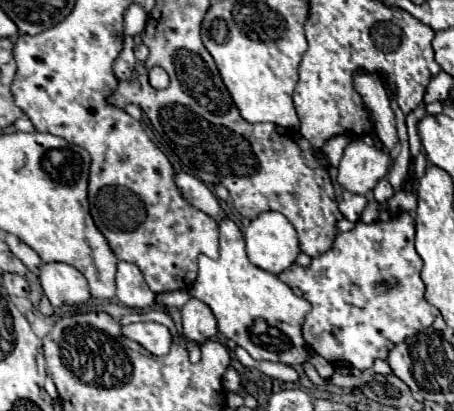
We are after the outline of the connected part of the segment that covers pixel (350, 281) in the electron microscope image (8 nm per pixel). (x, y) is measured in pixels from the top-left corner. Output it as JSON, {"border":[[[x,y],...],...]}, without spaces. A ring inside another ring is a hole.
{"border":[[[400,211],[400,213],[394,213],[388,221],[374,221],[374,223],[370,223],[370,225],[358,221],[352,231],[348,231],[348,233],[338,233],[338,235],[336,235],[336,241],[334,241],[334,245],[332,245],[332,249],[328,249],[328,253],[324,253],[324,255],[312,259],[310,267],[292,265],[292,267],[288,267],[284,273],[280,273],[278,277],[280,277],[286,285],[290,285],[290,289],[292,289],[298,297],[306,299],[306,301],[312,305],[312,313],[308,313],[306,323],[304,323],[304,329],[302,329],[308,347],[310,347],[312,351],[316,351],[318,355],[322,355],[324,359],[328,359],[330,363],[348,361],[348,363],[350,363],[352,367],[356,367],[356,369],[368,369],[368,367],[372,367],[374,359],[386,359],[388,349],[390,349],[392,345],[404,341],[406,337],[410,337],[410,335],[418,333],[420,329],[426,329],[426,327],[430,327],[430,325],[434,323],[434,317],[436,317],[438,309],[436,309],[432,303],[428,303],[426,297],[424,297],[424,293],[426,293],[426,283],[422,281],[420,271],[422,271],[422,261],[420,261],[420,255],[418,255],[416,249],[414,249],[414,221],[412,221],[412,217],[410,217],[406,211]],[[374,241],[380,241],[380,243],[382,243],[382,249],[380,249],[380,251],[376,251],[376,249],[372,247]]]}

